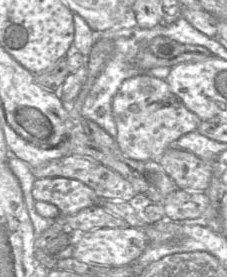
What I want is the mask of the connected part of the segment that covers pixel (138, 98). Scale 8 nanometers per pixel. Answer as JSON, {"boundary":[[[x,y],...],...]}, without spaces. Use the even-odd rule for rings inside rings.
{"boundary":[[[147,73],[126,79],[122,82],[112,100],[112,115],[117,127],[115,138],[122,154],[133,160],[156,161],[180,137],[197,130],[201,119],[191,111],[172,93],[166,80],[150,76]]]}

